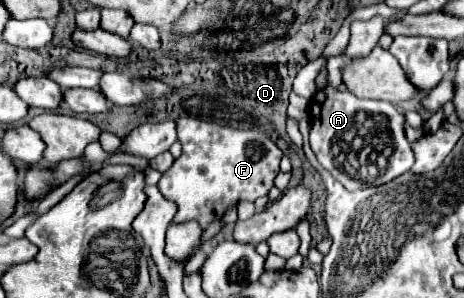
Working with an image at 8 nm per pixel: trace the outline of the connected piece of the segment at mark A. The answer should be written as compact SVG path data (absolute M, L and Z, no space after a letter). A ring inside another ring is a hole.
M320 89L310 105L310 147L320 165L348 191L384 185L414 165L412 147L404 135L404 115L388 101L356 99L350 91ZM382 153L382 171L380 171Z

